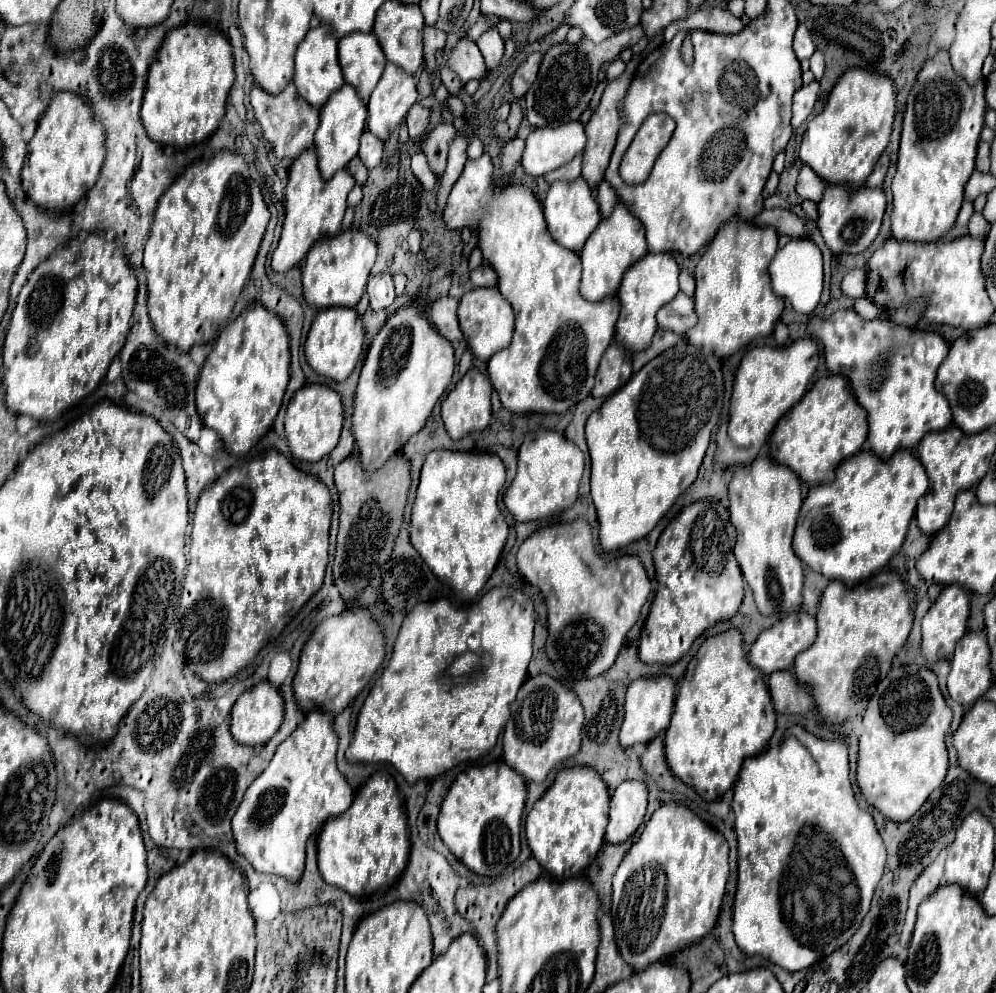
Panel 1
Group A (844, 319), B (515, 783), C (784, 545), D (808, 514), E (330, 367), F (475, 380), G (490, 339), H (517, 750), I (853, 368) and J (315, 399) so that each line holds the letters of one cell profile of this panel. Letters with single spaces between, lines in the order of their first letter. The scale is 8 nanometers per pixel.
A I
B
C
D
E
F
G
H
J

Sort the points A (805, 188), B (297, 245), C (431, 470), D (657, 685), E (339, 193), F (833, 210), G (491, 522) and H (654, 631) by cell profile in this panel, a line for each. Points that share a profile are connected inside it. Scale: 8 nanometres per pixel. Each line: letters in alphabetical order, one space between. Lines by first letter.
A
B E
C G
D
F
H

